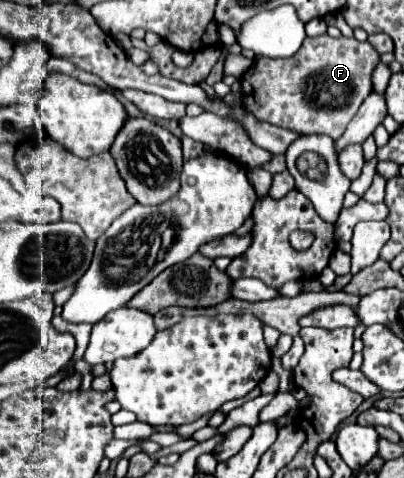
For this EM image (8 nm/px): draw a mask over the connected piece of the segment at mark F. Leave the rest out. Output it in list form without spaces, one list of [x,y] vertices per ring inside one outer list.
[[[329,34],[317,38],[305,38],[301,50],[293,58],[271,60],[271,58],[255,58],[253,66],[241,78],[243,102],[259,120],[267,120],[275,126],[295,130],[297,134],[327,134],[337,140],[345,126],[351,122],[353,114],[357,114],[363,98],[367,98],[373,90],[371,72],[379,62],[379,54],[373,50],[369,42],[357,42],[355,38],[331,38]]]

